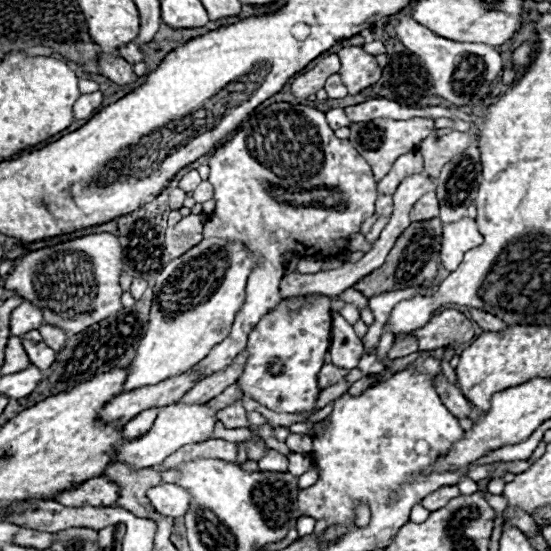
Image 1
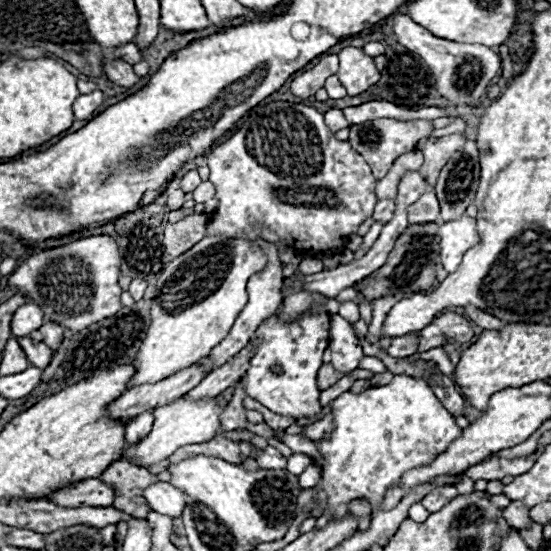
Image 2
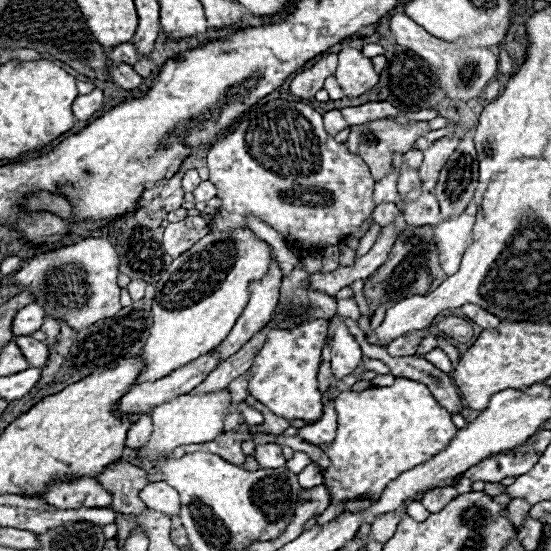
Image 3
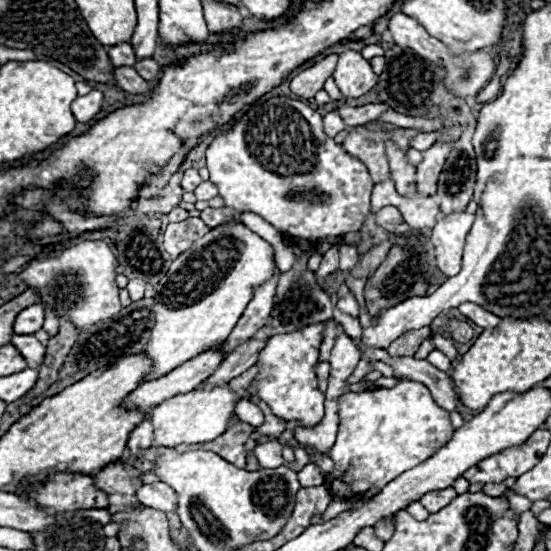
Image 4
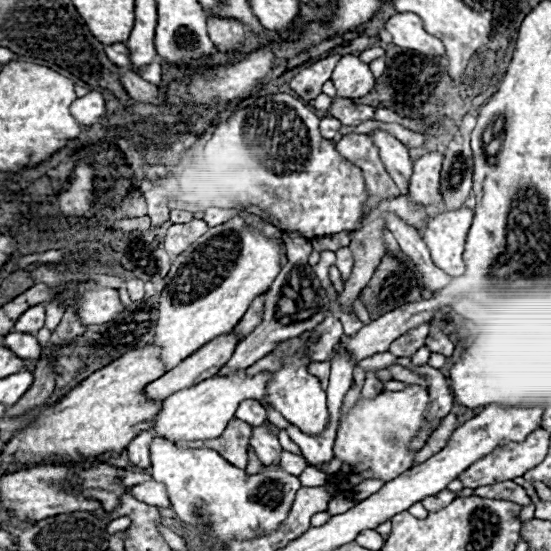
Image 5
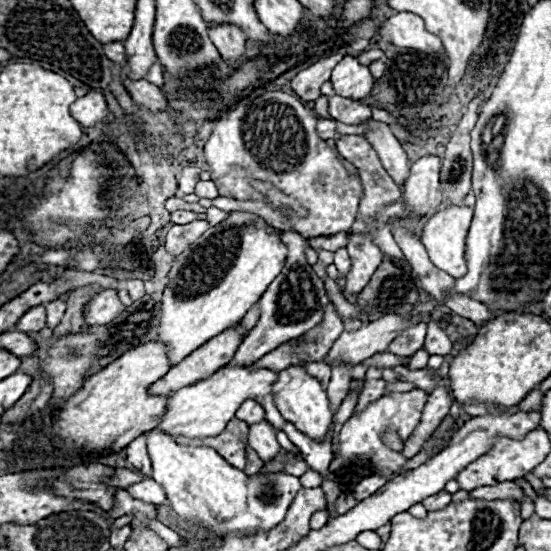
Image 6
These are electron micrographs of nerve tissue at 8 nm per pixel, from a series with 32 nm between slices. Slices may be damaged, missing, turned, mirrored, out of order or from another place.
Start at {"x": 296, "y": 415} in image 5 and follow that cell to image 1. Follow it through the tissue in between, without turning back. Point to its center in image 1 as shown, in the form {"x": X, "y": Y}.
{"x": 286, "y": 352}

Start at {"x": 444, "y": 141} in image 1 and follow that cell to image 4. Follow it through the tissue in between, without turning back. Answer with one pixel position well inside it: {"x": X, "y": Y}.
{"x": 435, "y": 158}

